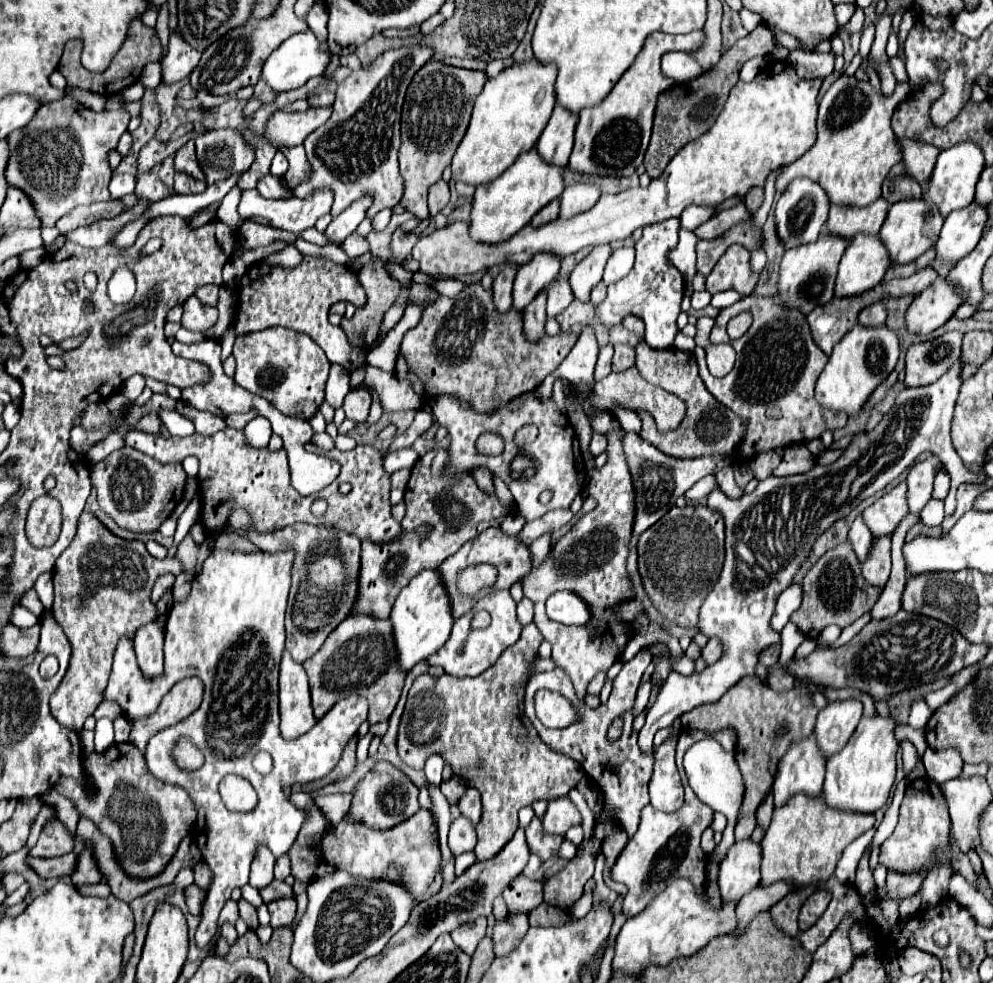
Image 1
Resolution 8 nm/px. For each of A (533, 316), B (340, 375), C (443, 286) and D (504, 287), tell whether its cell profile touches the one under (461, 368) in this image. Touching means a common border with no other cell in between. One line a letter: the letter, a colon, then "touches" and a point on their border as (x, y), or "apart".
A: touches (525, 332)
B: apart
C: touches (452, 296)
D: touches (495, 306)

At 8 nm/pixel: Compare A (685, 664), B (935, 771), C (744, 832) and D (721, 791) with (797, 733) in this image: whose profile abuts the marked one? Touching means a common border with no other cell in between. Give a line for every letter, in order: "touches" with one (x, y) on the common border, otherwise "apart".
A: apart
B: apart
C: touches (747, 814)
D: touches (742, 782)

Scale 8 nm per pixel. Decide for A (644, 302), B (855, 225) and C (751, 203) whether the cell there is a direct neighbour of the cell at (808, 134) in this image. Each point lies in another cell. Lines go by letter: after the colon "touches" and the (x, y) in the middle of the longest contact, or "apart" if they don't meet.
A: touches (660, 221)
B: apart
C: touches (750, 189)

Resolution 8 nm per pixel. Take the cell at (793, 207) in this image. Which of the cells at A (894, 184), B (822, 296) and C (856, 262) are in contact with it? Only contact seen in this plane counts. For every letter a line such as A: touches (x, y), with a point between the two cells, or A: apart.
A: apart
B: touches (806, 243)
C: apart

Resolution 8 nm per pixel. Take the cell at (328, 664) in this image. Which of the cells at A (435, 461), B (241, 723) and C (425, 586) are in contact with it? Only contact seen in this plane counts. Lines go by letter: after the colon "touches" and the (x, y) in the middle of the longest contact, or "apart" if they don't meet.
A: touches (371, 615)
B: touches (331, 706)
C: touches (395, 646)

